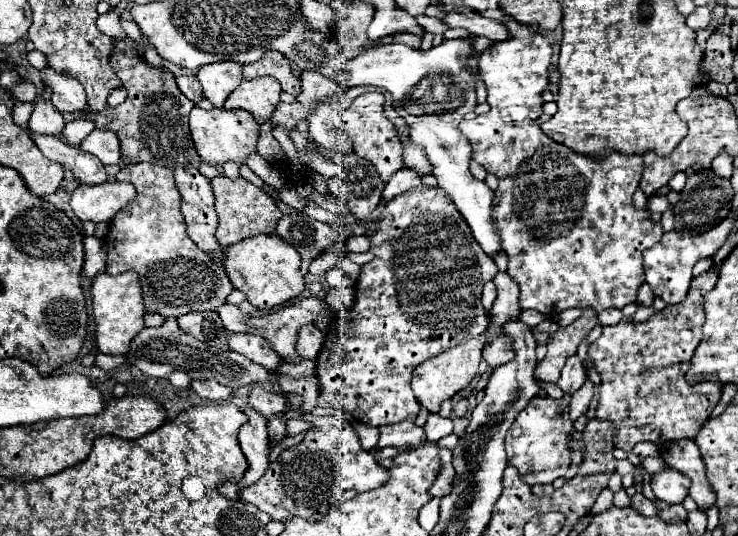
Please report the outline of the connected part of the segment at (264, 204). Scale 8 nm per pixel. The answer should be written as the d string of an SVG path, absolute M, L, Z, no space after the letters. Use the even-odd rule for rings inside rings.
M218 175L212 181L212 189L214 189L214 197L216 197L216 213L218 213L218 229L216 229L216 239L218 245L222 245L224 249L248 239L248 237L256 237L256 235L272 235L276 229L278 219L282 217L282 211L276 207L274 199L268 197L262 189L258 189L256 185L252 185L250 181L246 181L244 177L228 179L226 175Z

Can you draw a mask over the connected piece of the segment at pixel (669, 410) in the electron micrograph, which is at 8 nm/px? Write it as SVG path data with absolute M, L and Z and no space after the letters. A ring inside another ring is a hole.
M706 271L692 279L690 291L686 299L678 305L666 305L662 311L654 313L644 323L630 323L628 317L624 317L616 327L604 327L598 341L590 343L588 357L594 363L594 369L600 373L602 387L600 387L600 401L596 407L596 419L604 419L614 423L616 435L614 445L632 451L632 447L638 441L652 441L658 447L664 447L664 443L670 443L672 439L694 439L696 431L704 425L708 415L712 413L714 405L720 401L722 385L704 381L704 383L688 383L686 371L688 371L688 345L700 343L700 327L704 323L704 295L714 289L718 279L718 271Z

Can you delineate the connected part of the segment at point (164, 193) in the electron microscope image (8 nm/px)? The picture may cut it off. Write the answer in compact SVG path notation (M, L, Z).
M136 163L136 165L122 165L116 173L116 181L132 183L138 191L136 201L124 207L116 219L110 223L110 231L104 239L104 245L108 247L108 275L124 273L124 271L136 271L140 277L140 287L144 295L144 307L146 313L160 313L162 317L180 317L194 311L216 311L220 305L226 303L226 297L234 289L226 267L222 263L216 263L208 253L204 253L186 233L186 223L180 213L180 193L174 183L172 171L166 167L154 165L154 163Z

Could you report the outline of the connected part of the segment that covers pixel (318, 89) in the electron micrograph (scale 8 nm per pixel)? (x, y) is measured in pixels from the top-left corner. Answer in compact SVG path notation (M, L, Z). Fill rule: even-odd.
M304 71L302 77L302 91L296 97L294 103L280 103L272 115L284 115L284 121L272 121L272 127L284 127L286 131L292 131L292 127L310 117L316 107L324 101L328 93L334 93L340 89L340 85L334 85L330 79L322 77L316 71Z

